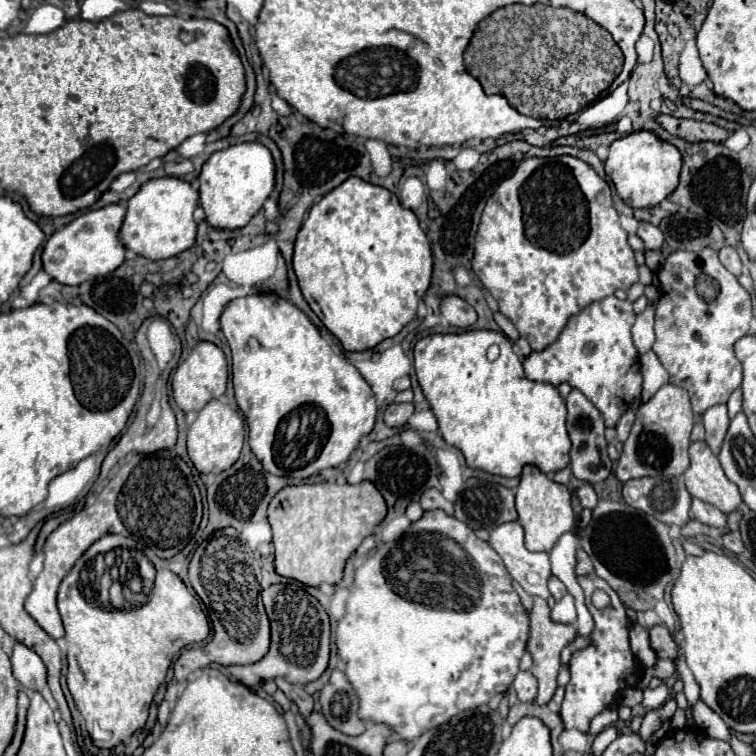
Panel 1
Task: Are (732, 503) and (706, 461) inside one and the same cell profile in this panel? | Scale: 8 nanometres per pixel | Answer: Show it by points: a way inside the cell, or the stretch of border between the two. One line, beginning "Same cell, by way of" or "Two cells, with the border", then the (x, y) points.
Same cell, by way of (714, 483)

